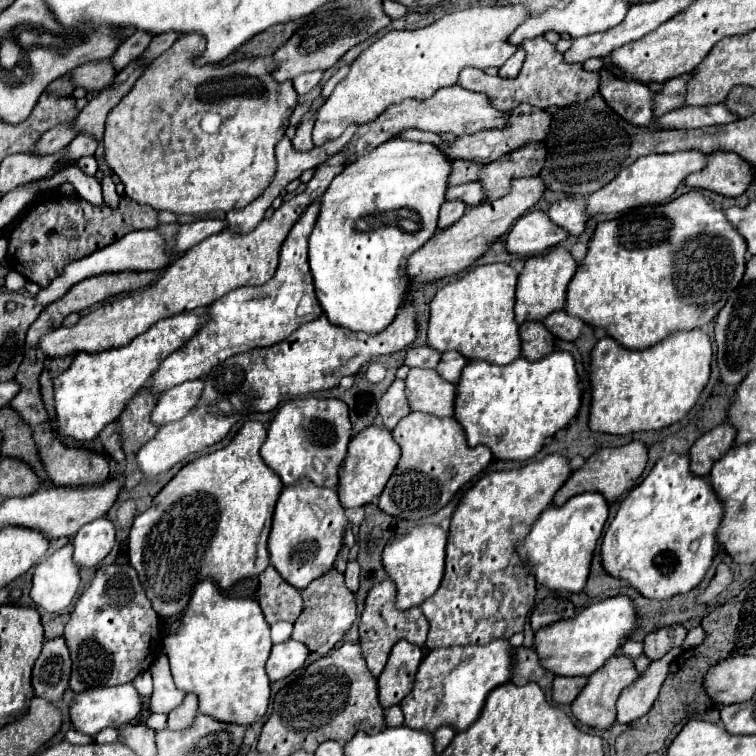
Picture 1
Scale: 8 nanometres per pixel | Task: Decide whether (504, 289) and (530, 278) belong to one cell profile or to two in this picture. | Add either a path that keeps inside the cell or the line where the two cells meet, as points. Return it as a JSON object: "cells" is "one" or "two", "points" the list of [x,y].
{"cells":"two","points":[[519,275],[517,286],[515,289],[514,308],[515,321],[519,325]]}

